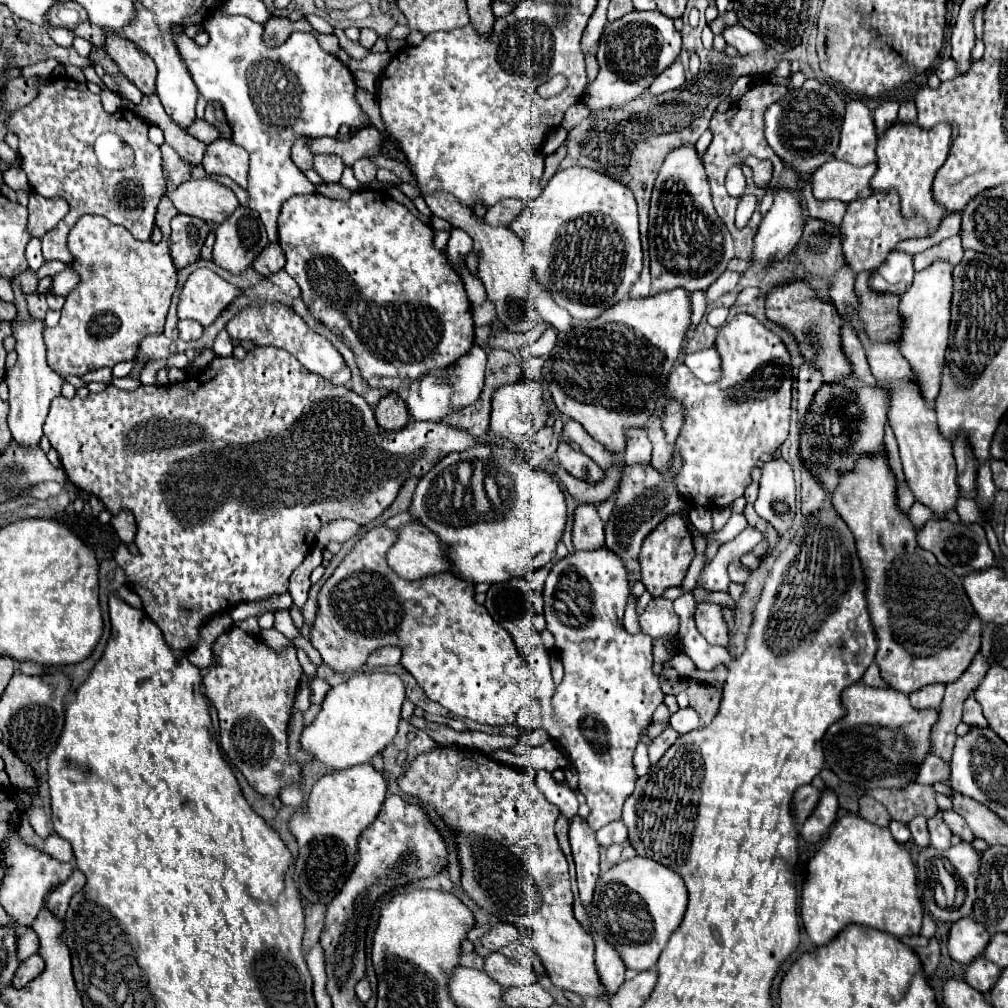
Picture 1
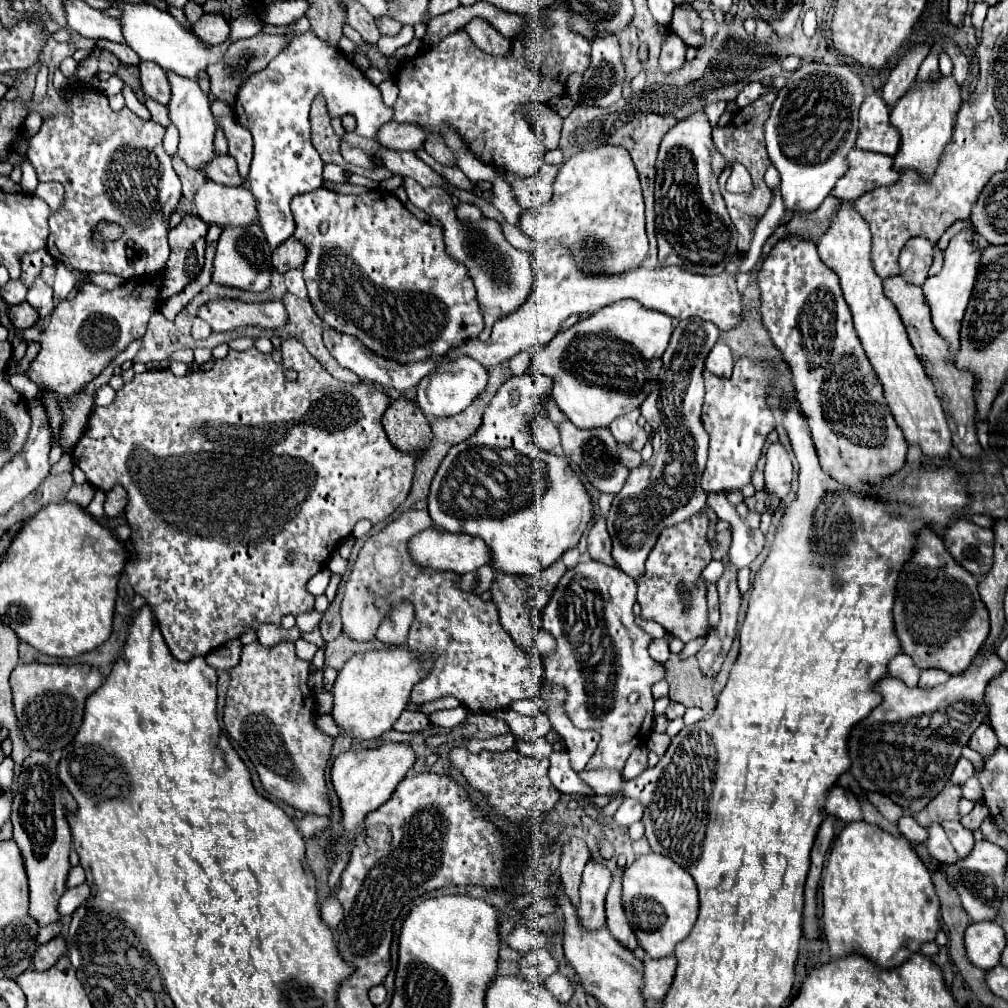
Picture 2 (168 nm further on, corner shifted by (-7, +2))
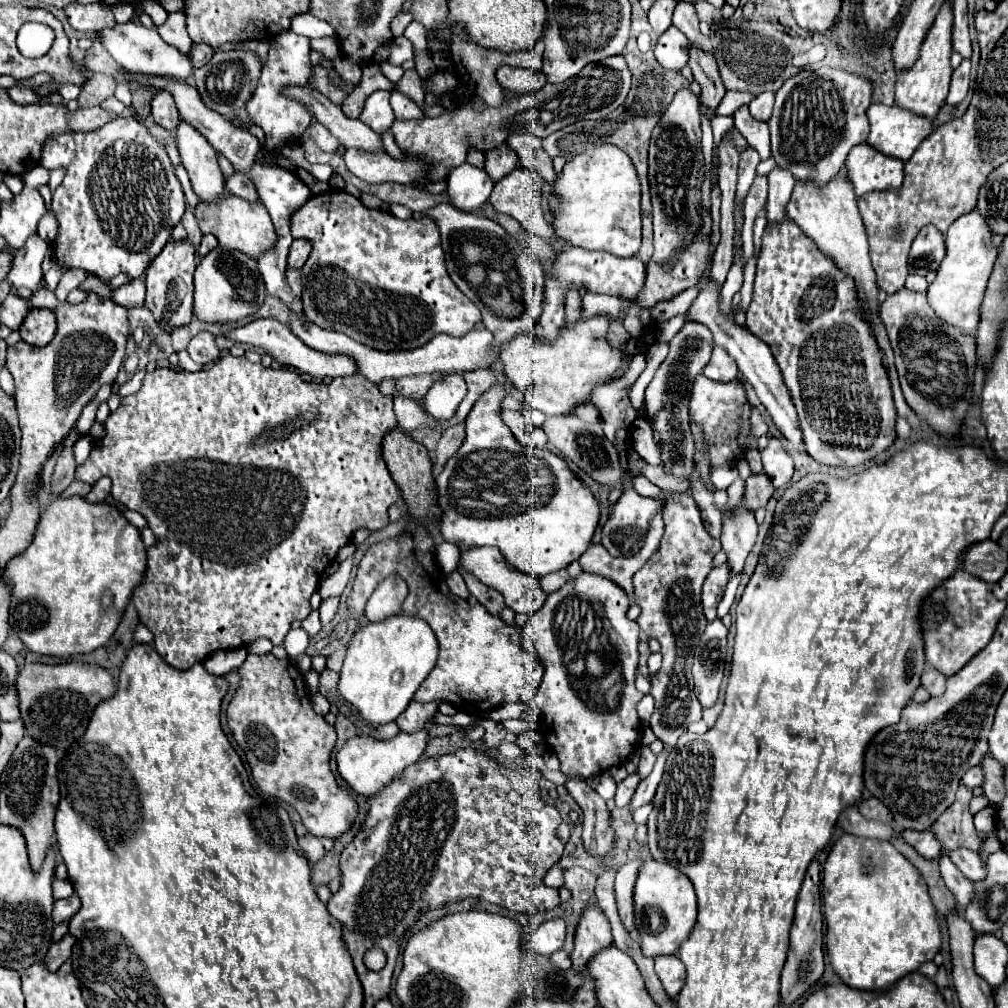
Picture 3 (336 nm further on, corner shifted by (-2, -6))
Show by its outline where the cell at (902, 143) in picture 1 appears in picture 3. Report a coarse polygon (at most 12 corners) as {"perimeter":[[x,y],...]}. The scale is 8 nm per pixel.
{"perimeter":[[951,8],[897,78],[895,106],[935,120],[951,78]]}

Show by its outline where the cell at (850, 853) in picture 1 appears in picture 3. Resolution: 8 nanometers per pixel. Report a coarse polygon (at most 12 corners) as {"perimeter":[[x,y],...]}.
{"perimeter":[[887,840],[823,866],[825,946],[851,988],[933,960],[937,912]]}

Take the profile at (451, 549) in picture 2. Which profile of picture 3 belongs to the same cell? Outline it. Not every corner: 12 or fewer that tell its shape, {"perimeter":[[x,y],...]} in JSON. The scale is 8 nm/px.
{"perimeter":[[497,548],[461,550],[459,568],[531,616],[547,594],[539,578],[511,570]]}

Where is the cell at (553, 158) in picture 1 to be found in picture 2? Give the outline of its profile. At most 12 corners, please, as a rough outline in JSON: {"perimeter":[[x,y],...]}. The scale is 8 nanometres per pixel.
{"perimeter":[[544,164],[530,178],[498,170],[522,210],[552,196],[558,166]]}

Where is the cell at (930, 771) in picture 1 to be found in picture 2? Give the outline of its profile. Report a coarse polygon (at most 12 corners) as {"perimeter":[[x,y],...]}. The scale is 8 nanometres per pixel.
{"perimeter":[[960,758],[952,772],[952,782],[964,784],[974,766],[966,758]]}

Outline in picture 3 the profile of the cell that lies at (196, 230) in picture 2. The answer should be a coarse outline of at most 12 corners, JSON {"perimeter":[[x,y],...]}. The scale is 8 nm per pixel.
{"perimeter":[[171,240],[145,272],[147,300],[165,330],[193,314],[195,248]]}

